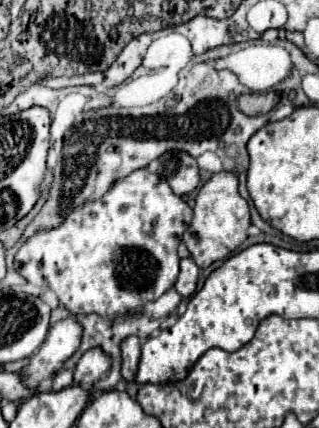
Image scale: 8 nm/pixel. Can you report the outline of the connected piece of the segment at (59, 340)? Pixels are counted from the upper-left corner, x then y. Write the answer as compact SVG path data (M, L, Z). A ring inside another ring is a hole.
M62 319L50 327L46 341L24 367L24 383L28 387L36 387L42 379L54 375L54 371L58 371L62 363L78 349L80 335L82 329L74 319Z

